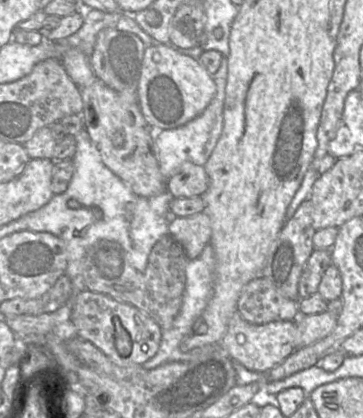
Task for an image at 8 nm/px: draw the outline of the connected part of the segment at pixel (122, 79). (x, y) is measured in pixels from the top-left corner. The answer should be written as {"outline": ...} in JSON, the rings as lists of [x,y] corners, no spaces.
{"outline":[[[116,28],[102,29],[96,38],[90,64],[97,79],[116,91],[137,92],[145,44],[135,34]]]}

